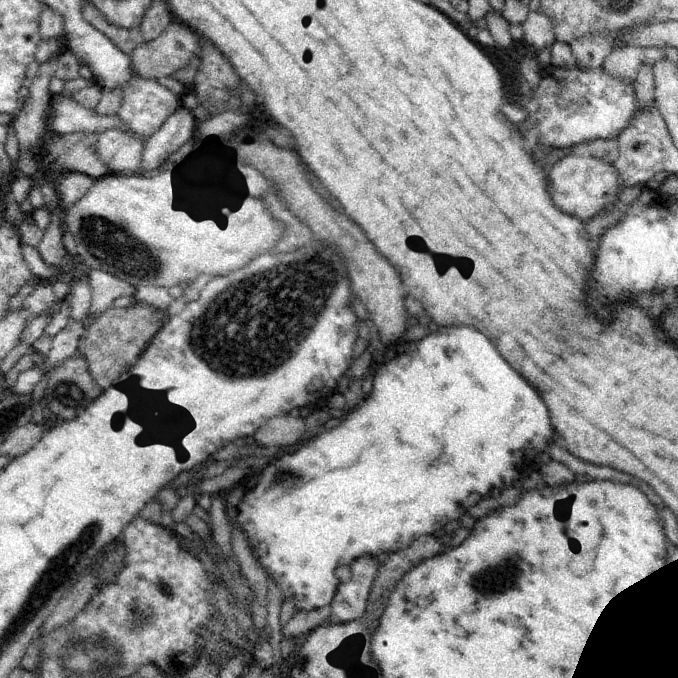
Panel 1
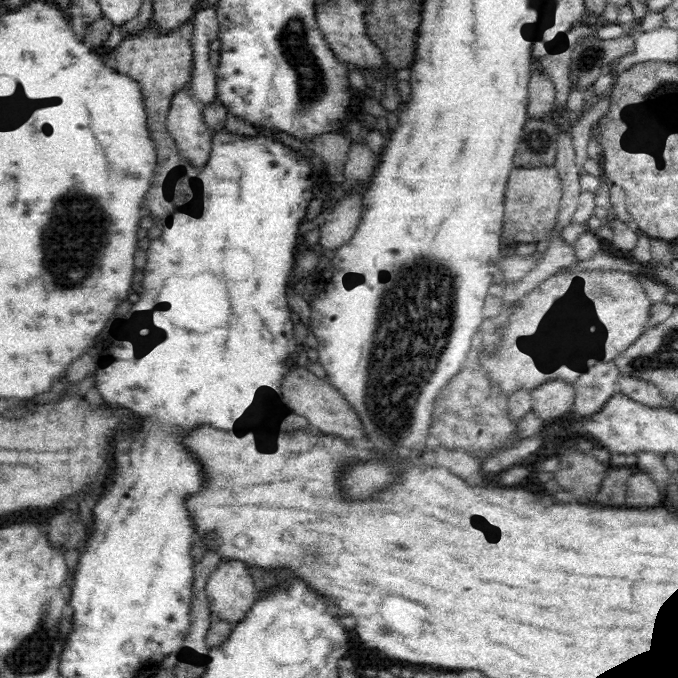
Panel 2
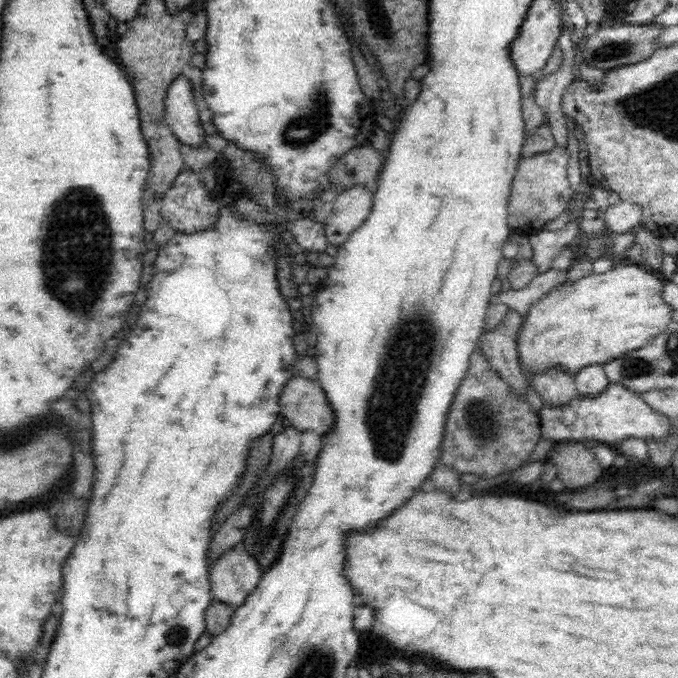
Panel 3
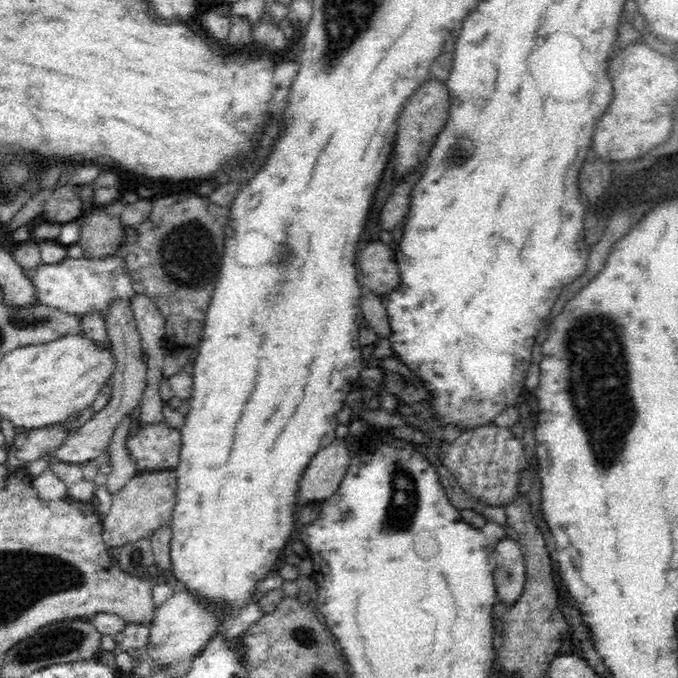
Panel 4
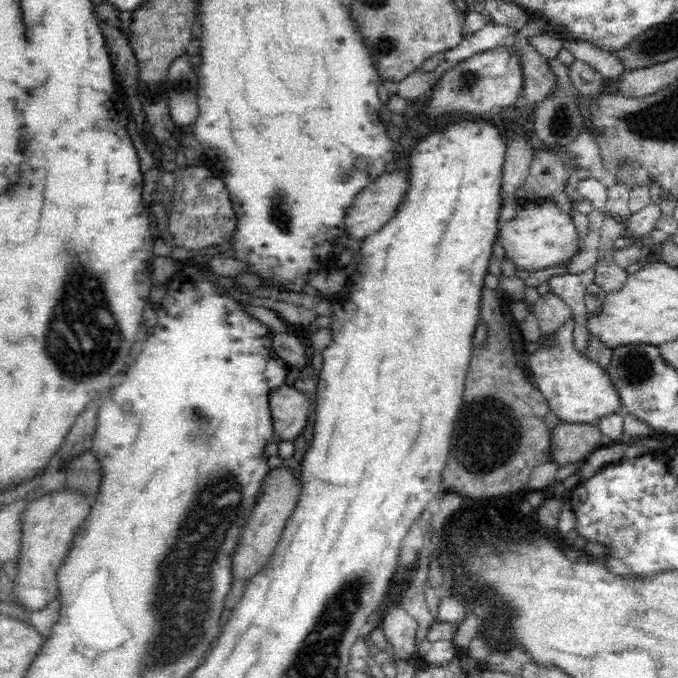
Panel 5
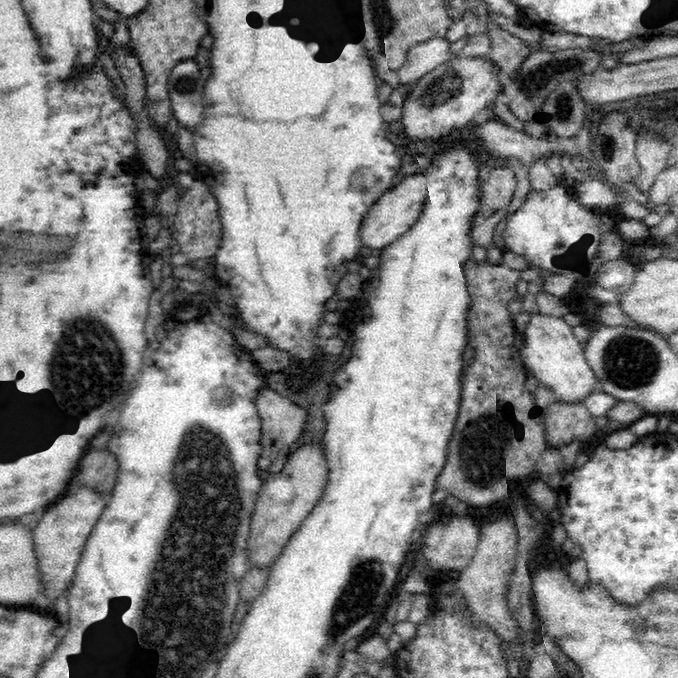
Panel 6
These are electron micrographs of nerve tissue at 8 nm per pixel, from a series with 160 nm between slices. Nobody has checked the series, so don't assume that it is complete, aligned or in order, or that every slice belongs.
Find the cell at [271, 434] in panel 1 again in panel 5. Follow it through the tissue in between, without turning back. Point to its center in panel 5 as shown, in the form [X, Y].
[375, 205]

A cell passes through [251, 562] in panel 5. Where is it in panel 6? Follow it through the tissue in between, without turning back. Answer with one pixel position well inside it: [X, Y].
[285, 501]

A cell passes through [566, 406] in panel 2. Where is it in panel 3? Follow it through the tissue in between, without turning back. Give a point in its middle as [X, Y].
[557, 387]

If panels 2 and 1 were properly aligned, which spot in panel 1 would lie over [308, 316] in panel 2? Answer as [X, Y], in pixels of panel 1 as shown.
[352, 375]

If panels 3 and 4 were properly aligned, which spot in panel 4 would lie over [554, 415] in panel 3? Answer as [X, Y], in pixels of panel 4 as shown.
[121, 273]

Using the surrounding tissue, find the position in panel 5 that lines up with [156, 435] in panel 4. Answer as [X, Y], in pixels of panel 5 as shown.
[526, 251]

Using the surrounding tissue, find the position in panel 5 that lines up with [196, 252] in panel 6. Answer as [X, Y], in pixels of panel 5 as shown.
[193, 242]

